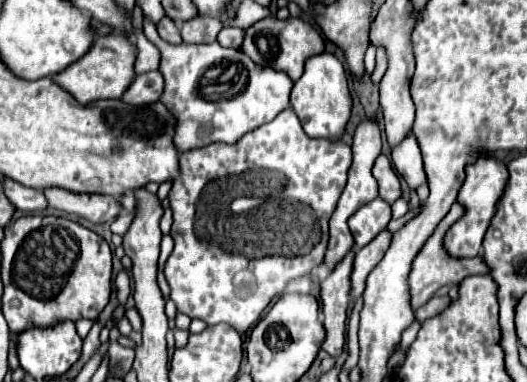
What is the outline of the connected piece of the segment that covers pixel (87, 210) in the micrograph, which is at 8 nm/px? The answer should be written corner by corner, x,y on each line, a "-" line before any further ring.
45,188
45,198
51,208
79,214
91,222
109,222
119,216
119,202
107,194
75,194
65,188

